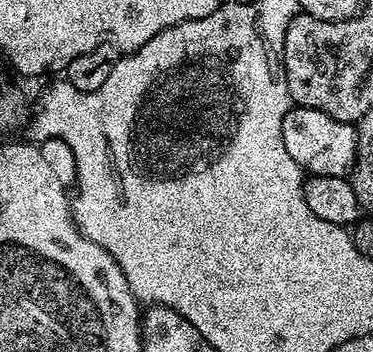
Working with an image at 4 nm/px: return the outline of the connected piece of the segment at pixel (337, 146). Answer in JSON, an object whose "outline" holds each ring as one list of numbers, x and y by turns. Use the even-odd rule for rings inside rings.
{"outline":[[292,105,283,121,283,139,285,152,289,152,289,156,293,156,293,160,297,160,297,164,308,175,341,178,350,175,355,165,355,126,349,122,333,120,328,114,313,108]]}

